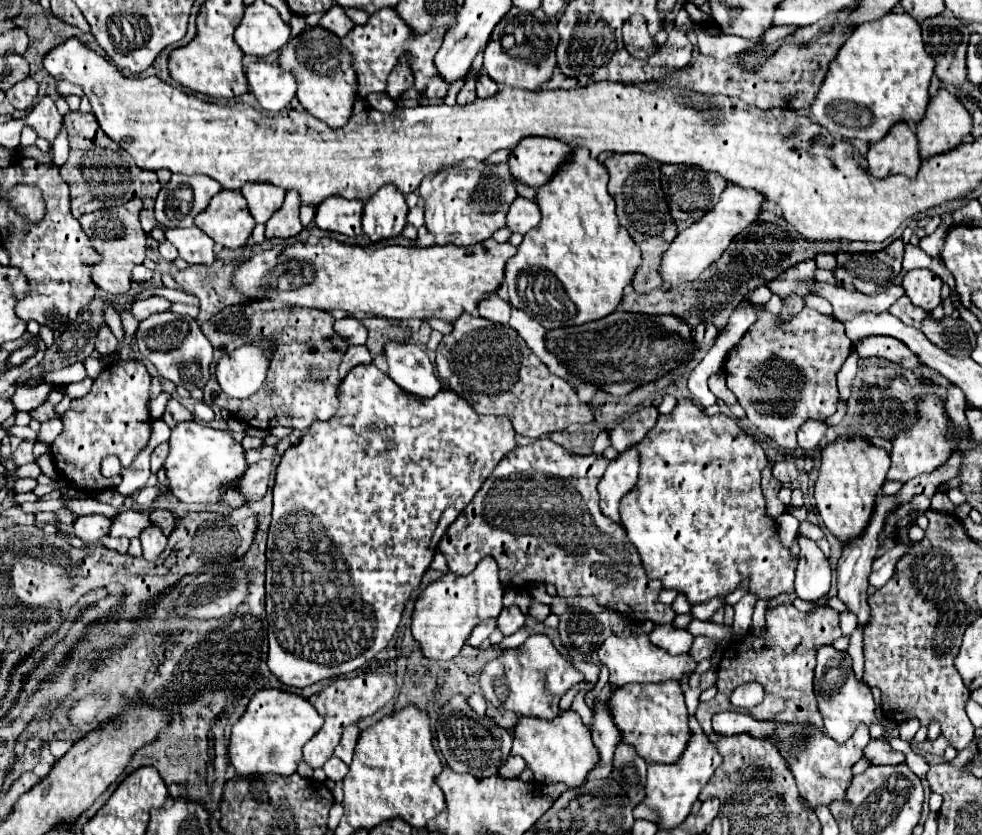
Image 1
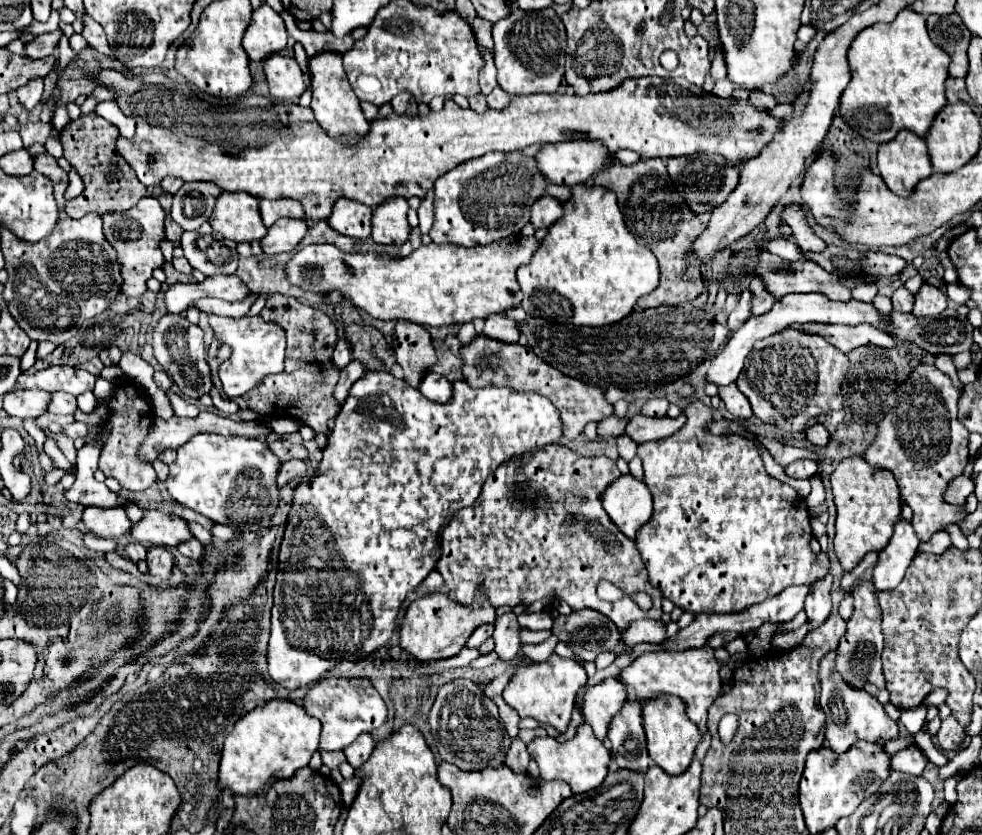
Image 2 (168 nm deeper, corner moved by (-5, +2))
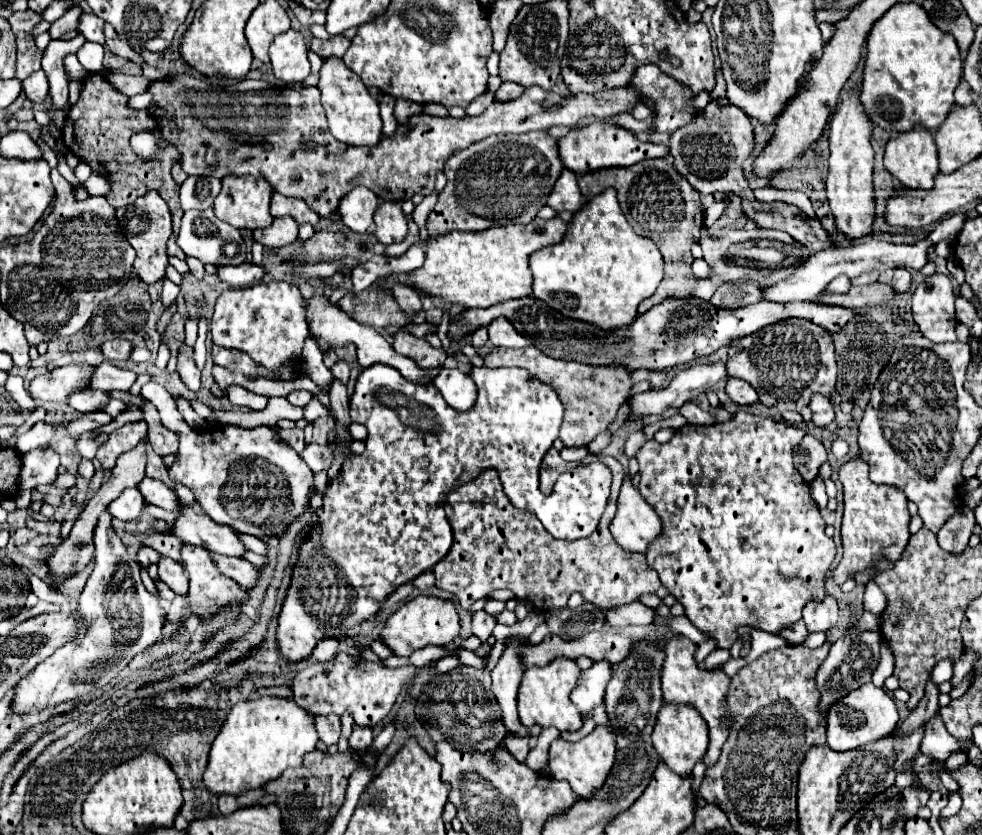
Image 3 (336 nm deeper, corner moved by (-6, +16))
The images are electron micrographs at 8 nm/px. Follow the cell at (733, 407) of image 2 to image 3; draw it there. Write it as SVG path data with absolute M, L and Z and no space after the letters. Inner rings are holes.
M728 378L726 394L730 396L732 402L736 402L740 406L750 406L750 404L758 402L758 392L748 382L744 382L740 378Z

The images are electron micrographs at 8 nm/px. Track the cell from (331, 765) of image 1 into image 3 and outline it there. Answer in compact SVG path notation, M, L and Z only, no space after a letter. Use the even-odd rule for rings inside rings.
M328 714L328 716L314 716L314 724L316 724L316 732L320 736L320 740L324 744L336 744L340 738L340 716L336 714Z

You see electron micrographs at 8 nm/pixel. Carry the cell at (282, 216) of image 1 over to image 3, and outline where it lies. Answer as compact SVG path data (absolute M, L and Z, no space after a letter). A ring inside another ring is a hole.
M290 216L274 218L274 222L268 228L254 230L254 240L260 242L264 248L282 248L296 240L298 236L298 224Z

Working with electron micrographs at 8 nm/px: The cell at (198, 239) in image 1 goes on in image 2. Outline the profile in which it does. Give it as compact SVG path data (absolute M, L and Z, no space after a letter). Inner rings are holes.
M205 222L199 230L183 232L181 236L181 248L185 252L185 258L195 270L203 272L205 276L233 274L239 260L235 246L235 242L215 234L209 222Z

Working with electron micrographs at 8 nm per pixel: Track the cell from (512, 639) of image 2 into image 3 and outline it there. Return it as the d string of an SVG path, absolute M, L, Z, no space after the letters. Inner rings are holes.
M512 642L498 664L492 670L492 692L496 696L496 702L500 704L500 718L506 726L508 732L520 734L520 736L539 736L543 728L534 725L524 728L518 720L518 710L516 710L516 700L518 700L518 688L520 680L524 674L524 668L520 668L520 660L516 660L516 648L520 648L520 642Z

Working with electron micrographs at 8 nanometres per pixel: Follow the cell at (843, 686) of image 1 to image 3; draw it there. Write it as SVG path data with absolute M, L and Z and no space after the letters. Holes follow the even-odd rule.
M864 684L852 692L852 696L844 696L832 712L828 712L828 746L836 752L846 752L854 748L862 748L864 744L876 742L880 738L892 736L898 726L898 710L894 700L874 684Z

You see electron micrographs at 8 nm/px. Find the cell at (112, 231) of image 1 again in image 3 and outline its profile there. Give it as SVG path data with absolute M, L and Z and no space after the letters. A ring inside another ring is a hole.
M146 192L136 200L132 206L124 206L116 210L118 222L122 232L126 234L128 242L136 250L136 262L134 262L134 272L146 282L146 284L156 284L158 280L164 278L166 266L168 266L168 254L166 254L166 242L172 234L172 222L170 222L170 210L168 204L160 198L158 192Z

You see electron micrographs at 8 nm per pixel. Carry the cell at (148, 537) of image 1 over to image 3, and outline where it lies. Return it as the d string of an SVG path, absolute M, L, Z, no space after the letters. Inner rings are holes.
M162 558L158 564L158 574L162 582L174 590L176 594L186 594L188 592L188 576L184 574L184 568L180 562L174 562L170 558Z

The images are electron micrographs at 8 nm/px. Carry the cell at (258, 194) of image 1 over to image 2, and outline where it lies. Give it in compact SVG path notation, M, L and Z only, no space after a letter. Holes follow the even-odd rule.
M259 198L259 208L261 208L261 218L265 222L265 226L273 226L277 218L289 216L289 218L305 218L303 208L299 206L299 202L291 200L291 198L277 198L277 200L267 200L267 198Z

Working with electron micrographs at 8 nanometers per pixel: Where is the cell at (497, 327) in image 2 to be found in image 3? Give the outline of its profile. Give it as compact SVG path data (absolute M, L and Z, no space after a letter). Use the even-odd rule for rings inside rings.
M496 320L496 324L490 324L488 334L494 346L502 346L502 348L526 348L528 346L528 338L518 334L508 320Z

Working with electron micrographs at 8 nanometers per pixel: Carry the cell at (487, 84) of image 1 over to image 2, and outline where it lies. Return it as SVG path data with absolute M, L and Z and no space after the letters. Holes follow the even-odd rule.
M493 88L493 92L487 96L487 104L489 104L489 108L503 108L503 106L507 106L507 102L511 100L511 96L503 90L503 88Z

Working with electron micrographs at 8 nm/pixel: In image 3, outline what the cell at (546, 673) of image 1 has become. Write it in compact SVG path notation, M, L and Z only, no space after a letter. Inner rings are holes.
M552 660L552 664L544 666L544 668L530 668L528 672L524 672L522 684L520 684L520 696L518 696L518 712L520 712L520 722L524 726L554 726L560 732L562 730L580 730L584 720L580 710L572 704L570 700L570 692L576 688L576 682L580 678L580 668L576 664L576 660Z

